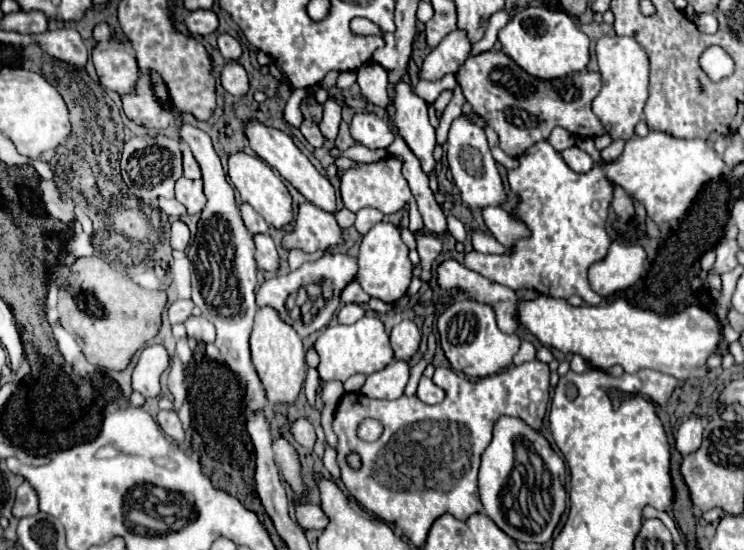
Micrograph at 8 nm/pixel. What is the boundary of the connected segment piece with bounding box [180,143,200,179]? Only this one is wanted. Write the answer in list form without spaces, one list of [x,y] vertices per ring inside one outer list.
[[[180,143],[180,149],[182,149],[182,159],[184,159],[184,177],[200,179],[200,167],[196,165],[196,159],[192,157],[192,151],[184,143]]]

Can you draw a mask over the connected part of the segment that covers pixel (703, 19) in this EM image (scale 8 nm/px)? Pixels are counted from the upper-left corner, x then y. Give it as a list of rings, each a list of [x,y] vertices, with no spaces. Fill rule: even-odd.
[[[696,13],[694,23],[698,25],[700,31],[704,31],[704,33],[714,33],[718,21],[716,21],[716,17],[714,17],[712,13]]]

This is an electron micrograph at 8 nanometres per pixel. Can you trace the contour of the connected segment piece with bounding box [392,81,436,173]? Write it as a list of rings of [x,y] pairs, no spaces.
[[[398,81],[394,85],[394,115],[392,123],[396,133],[406,141],[412,153],[420,159],[424,173],[430,173],[436,167],[432,157],[436,137],[434,127],[428,119],[428,103],[414,93],[414,89],[406,81]]]

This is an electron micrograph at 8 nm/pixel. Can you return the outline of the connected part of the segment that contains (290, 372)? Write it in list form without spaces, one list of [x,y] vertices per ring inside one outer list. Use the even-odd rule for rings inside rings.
[[[260,307],[256,313],[256,319],[254,319],[250,349],[252,349],[252,363],[260,375],[262,385],[266,387],[268,401],[272,401],[272,403],[294,401],[306,379],[304,345],[302,345],[300,335],[294,331],[294,327],[288,325],[286,321],[282,321],[282,317],[278,315],[276,309]]]

